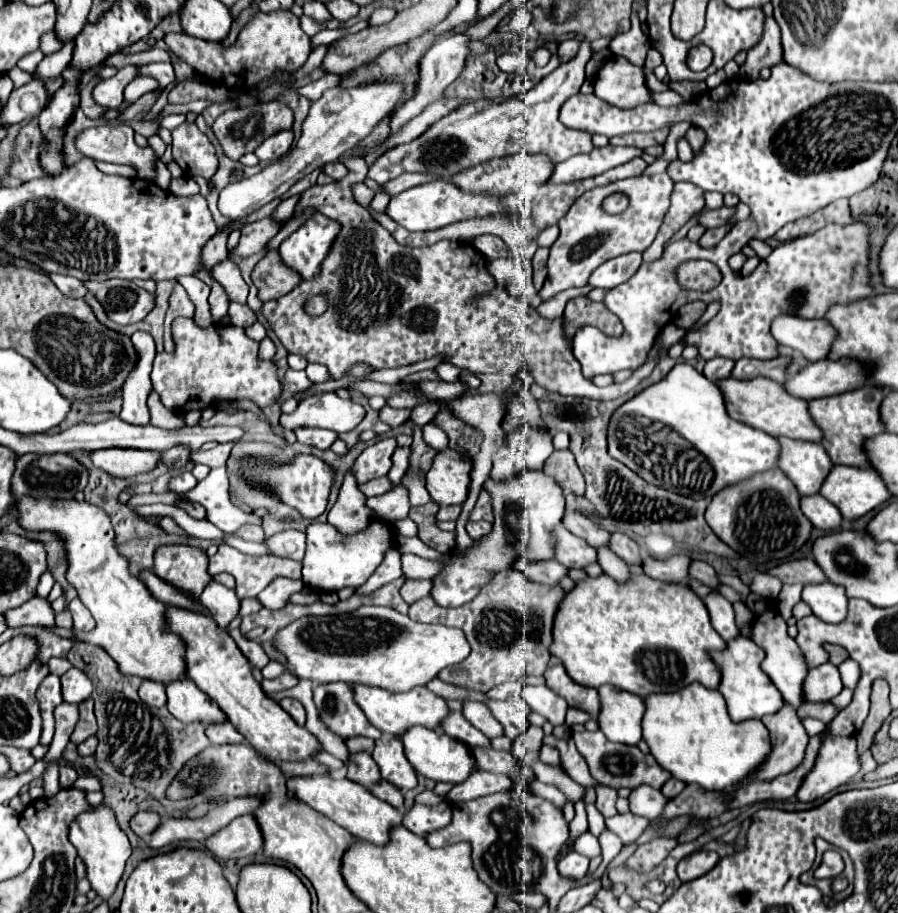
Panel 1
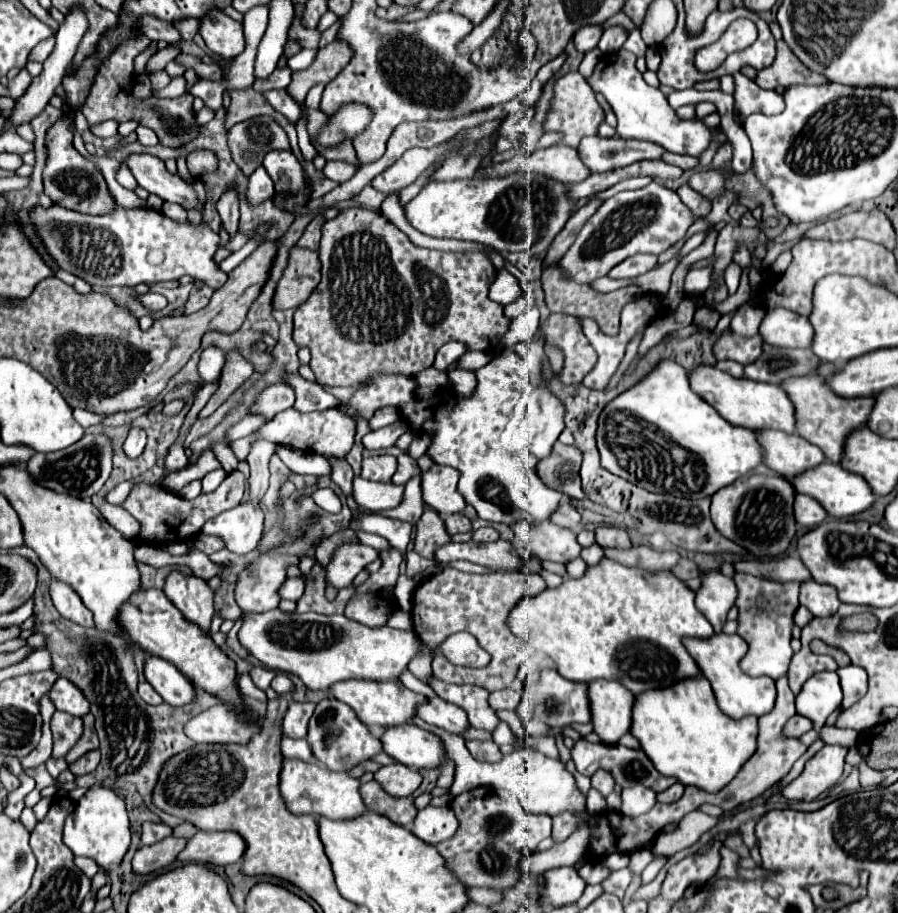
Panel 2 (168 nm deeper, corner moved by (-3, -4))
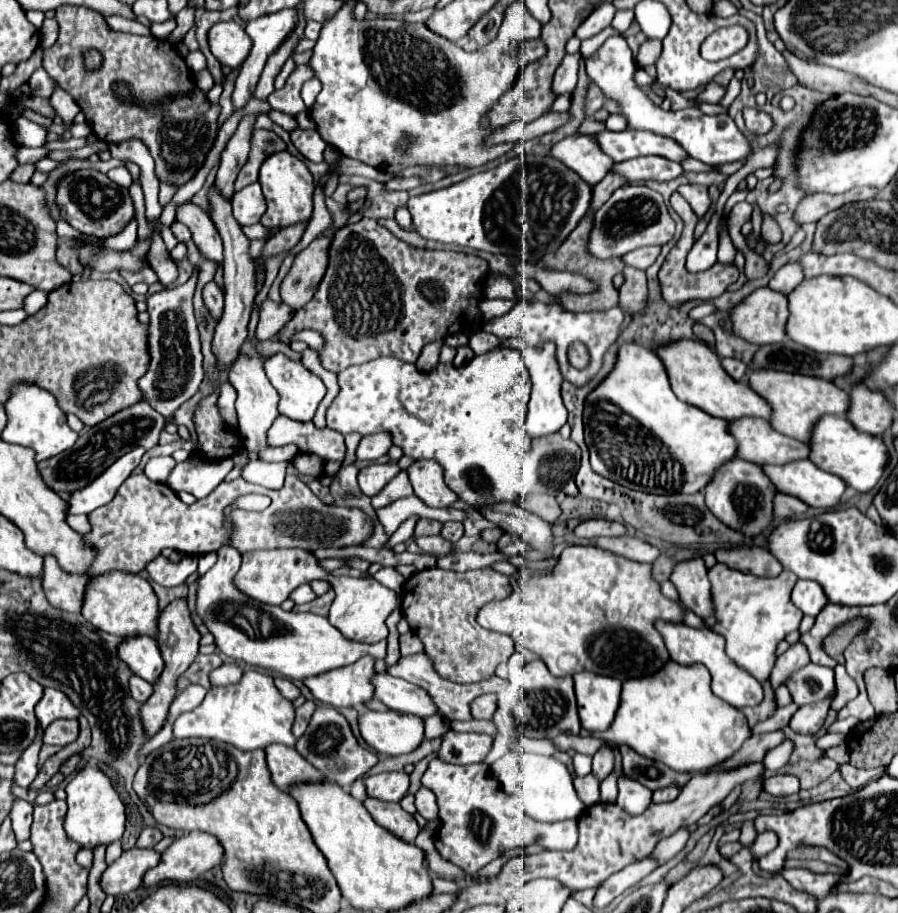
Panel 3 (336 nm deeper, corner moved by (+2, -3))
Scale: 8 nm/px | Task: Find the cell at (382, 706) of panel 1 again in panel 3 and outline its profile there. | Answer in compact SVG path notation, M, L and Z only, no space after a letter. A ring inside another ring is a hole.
M366 655L360 657L354 665L346 665L346 669L334 669L318 677L306 677L304 685L324 705L356 707L372 699L374 695L374 685L370 683L372 675L374 659Z

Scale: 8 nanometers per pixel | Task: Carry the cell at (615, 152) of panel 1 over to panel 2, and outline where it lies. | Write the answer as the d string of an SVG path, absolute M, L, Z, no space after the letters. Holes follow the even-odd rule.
M583 138L577 148L581 162L591 170L591 174L613 172L617 168L629 166L639 160L655 160L665 152L663 146L643 140L623 140L623 138Z

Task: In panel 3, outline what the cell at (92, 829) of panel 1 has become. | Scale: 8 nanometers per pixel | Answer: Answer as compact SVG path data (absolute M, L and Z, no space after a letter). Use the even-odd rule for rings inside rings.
M86 763L84 769L76 773L76 777L66 785L66 801L68 801L68 815L64 829L72 841L76 841L80 847L94 849L96 845L102 843L112 843L122 837L124 833L124 803L116 789L112 787L108 775L104 775L100 769L94 765Z

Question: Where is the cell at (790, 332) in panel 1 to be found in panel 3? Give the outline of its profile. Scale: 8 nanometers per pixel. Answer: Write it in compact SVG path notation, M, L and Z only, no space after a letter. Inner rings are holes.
M760 287L752 291L730 311L734 335L756 345L780 343L786 337L786 319L786 295L776 293L770 287Z

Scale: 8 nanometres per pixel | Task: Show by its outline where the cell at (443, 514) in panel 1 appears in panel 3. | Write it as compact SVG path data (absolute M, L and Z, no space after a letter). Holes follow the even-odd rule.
M444 523L440 535L450 541L450 543L456 543L462 535L464 535L464 525L462 523Z

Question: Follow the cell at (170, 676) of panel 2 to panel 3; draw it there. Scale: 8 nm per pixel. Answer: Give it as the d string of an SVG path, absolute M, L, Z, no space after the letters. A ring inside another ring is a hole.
M124 637L122 645L118 645L118 659L150 683L154 683L164 669L160 649L152 637Z

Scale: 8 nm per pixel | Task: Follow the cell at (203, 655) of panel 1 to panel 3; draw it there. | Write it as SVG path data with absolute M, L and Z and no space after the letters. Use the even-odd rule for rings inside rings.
M104 573L98 577L90 577L84 593L82 603L82 617L96 625L98 629L118 635L118 637L132 637L132 635L150 635L156 637L156 623L158 623L158 599L150 581L140 575L130 573Z

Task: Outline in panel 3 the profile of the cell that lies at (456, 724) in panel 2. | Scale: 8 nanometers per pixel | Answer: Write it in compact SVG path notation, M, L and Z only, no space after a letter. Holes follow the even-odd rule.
M376 671L374 697L394 711L410 713L410 715L416 715L422 719L438 713L436 705L430 701L430 695L422 687L402 681L402 679L396 679L388 673Z

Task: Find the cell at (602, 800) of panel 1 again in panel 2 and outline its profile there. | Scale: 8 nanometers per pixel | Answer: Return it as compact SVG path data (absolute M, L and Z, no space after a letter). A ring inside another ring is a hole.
M599 770L597 774L591 776L591 786L593 786L595 790L599 790L599 792L603 794L603 798L607 798L607 796L613 792L615 782L613 782L613 776L611 776L611 774L607 774L605 770Z

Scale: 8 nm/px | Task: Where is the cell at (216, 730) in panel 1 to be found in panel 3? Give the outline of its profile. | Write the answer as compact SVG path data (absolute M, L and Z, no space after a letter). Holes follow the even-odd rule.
M250 669L234 685L212 687L202 705L198 705L194 711L178 715L178 719L172 723L172 729L176 739L182 737L218 739L242 751L264 749L270 743L284 743L288 747L294 747L296 745L296 737L292 735L294 713L296 711L292 701L282 697L278 687L274 685L272 675Z

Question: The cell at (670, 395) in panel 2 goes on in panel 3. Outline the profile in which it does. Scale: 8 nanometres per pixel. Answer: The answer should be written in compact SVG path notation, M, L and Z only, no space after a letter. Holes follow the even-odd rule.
M624 343L618 349L616 365L606 379L592 389L584 405L584 437L590 449L592 469L628 489L666 495L666 493L696 493L706 487L712 473L736 455L736 439L728 433L726 421L708 415L706 411L682 403L670 389L666 369L652 349L642 349L634 343Z

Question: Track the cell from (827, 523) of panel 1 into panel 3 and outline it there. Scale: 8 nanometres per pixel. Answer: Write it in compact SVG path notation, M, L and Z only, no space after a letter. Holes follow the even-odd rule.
M776 493L774 495L774 515L780 519L786 517L798 517L808 509L808 505L804 501L800 501L798 497L786 495L786 493Z

